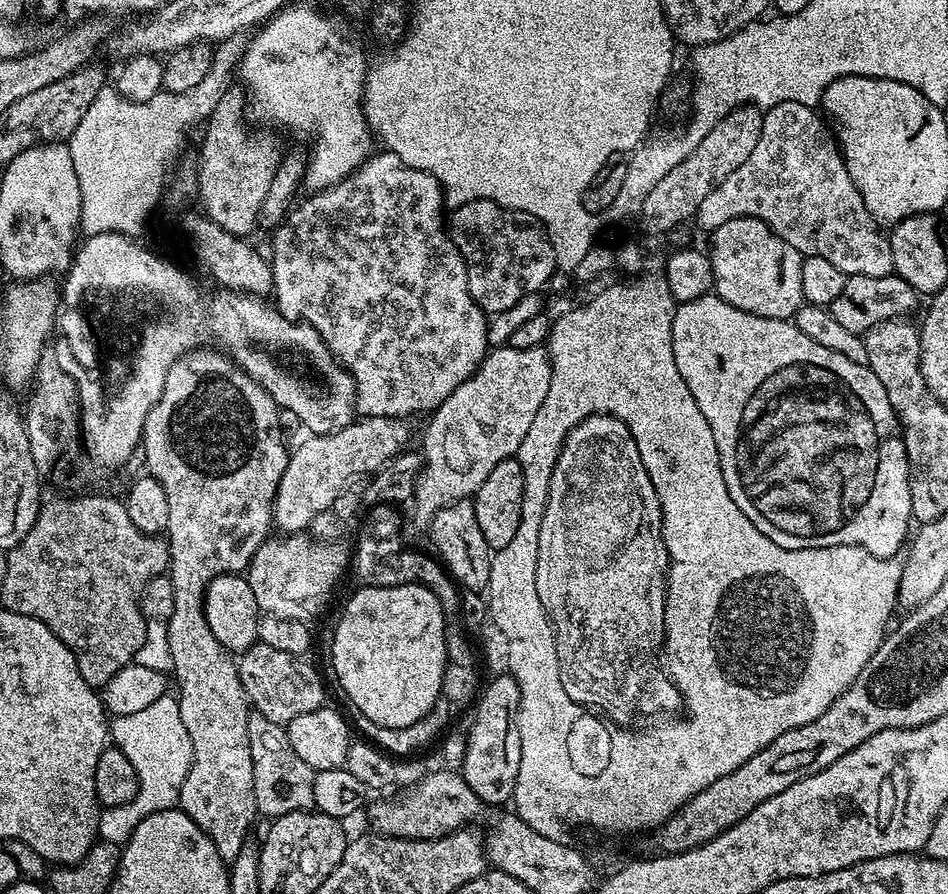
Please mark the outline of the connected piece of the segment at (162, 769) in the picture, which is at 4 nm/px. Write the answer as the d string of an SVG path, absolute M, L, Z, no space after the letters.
M172 694L158 698L146 710L115 717L110 724L110 740L123 750L126 758L130 758L134 774L138 774L138 794L125 804L104 808L100 813L99 839L123 846L142 818L150 818L150 814L158 814L158 810L179 805L182 782L186 782L186 774L192 765L192 743L182 722L180 701Z

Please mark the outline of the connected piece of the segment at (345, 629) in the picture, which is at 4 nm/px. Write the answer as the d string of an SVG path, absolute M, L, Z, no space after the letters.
M421 584L398 585L393 588L379 587L357 587L357 592L344 604L344 609L340 612L340 618L335 621L333 658L330 661L332 672L336 675L336 680L340 683L340 688L344 691L344 696L353 704L355 711L368 717L371 722L384 727L406 727L411 726L419 719L426 718L428 712L437 707L440 700L440 692L444 689L444 663L446 662L446 638L444 637L444 615L442 606L438 598L428 588L423 588Z

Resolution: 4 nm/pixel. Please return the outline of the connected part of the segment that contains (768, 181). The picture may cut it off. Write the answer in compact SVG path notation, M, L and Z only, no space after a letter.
M782 102L781 104L775 104L773 108L767 109L764 112L762 138L758 138L758 146L754 146L750 158L746 158L746 162L742 162L742 166L738 166L738 170L734 170L734 174L727 176L717 188L710 190L710 194L706 194L706 199L702 201L702 206L698 206L694 217L694 224L697 224L700 228L705 228L705 233L711 234L715 228L722 226L722 222L730 222L734 218L742 218L743 216L758 218L762 222L769 224L783 240L790 242L790 246L794 246L794 250L798 250L801 256L826 258L828 262L833 263L838 270L842 270L844 275L848 277L886 277L891 275L894 272L894 266L889 239L883 232L883 229L866 210L866 206L862 202L862 196L858 194L858 190L846 170L844 158L840 155L835 135L830 131L829 125L825 121L824 124L820 121L819 115L821 116L821 113L816 108L807 108L798 102Z

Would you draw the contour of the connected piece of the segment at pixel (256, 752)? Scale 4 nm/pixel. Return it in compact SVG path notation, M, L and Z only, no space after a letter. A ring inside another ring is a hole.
M252 710L248 714L246 730L250 738L250 758L254 766L254 798L256 799L257 813L261 817L275 818L291 812L309 811L314 805L316 773L312 771L310 766L306 766L306 762L302 762L302 758L298 758L294 746L290 746L287 727L278 722L270 722L270 718L266 718L266 714Z

